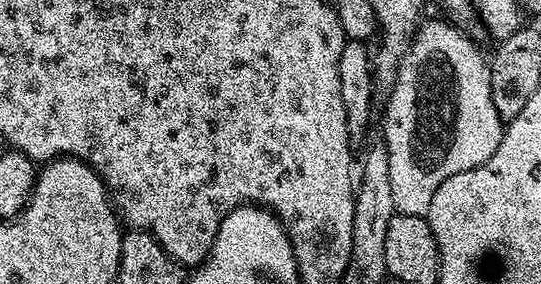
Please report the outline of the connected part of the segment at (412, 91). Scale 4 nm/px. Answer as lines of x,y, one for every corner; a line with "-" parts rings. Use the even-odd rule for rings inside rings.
435,19
420,22
405,55
405,70
398,76
397,89
390,92
391,100
387,103
387,124
381,139
389,153
393,205
401,215
426,216
433,193
437,193
441,184
457,173
472,171
489,161
503,139
505,123
494,108
488,60
483,60
482,53
457,28
450,27
455,25
447,23

